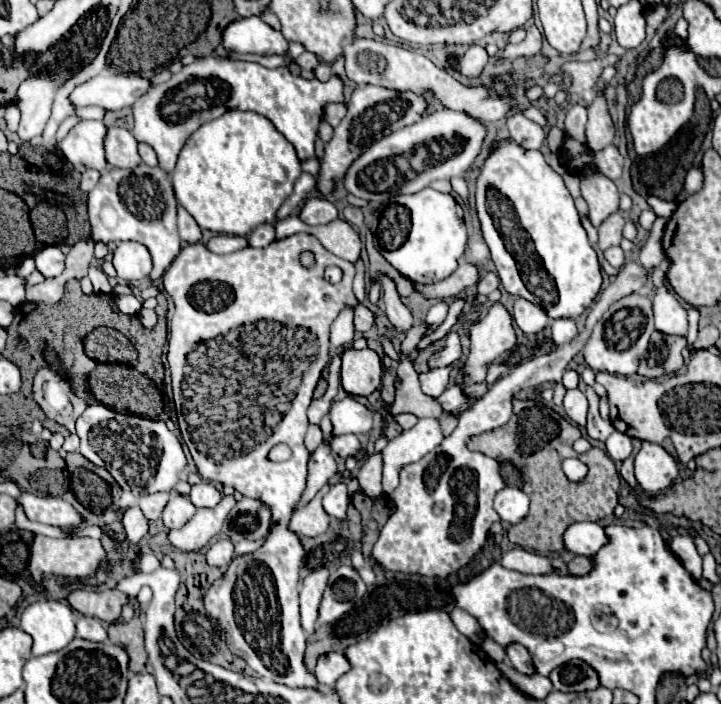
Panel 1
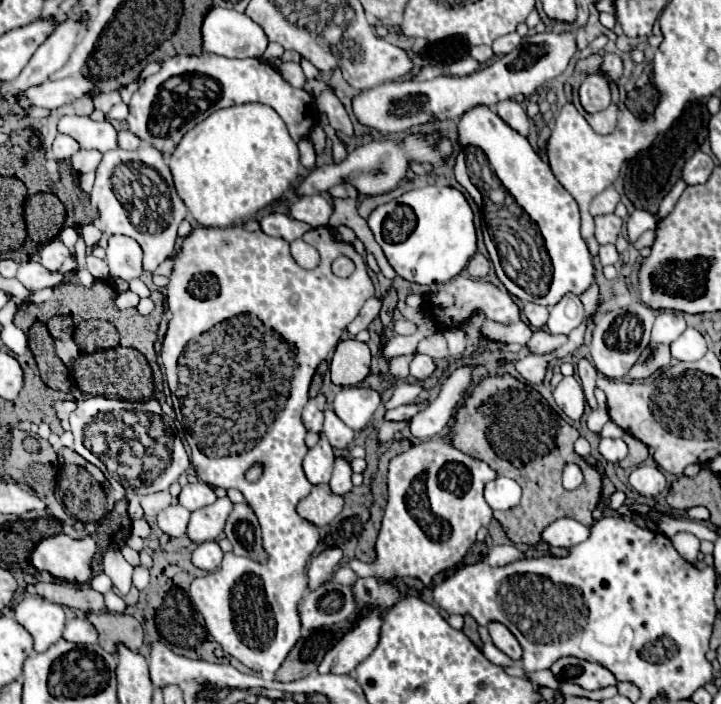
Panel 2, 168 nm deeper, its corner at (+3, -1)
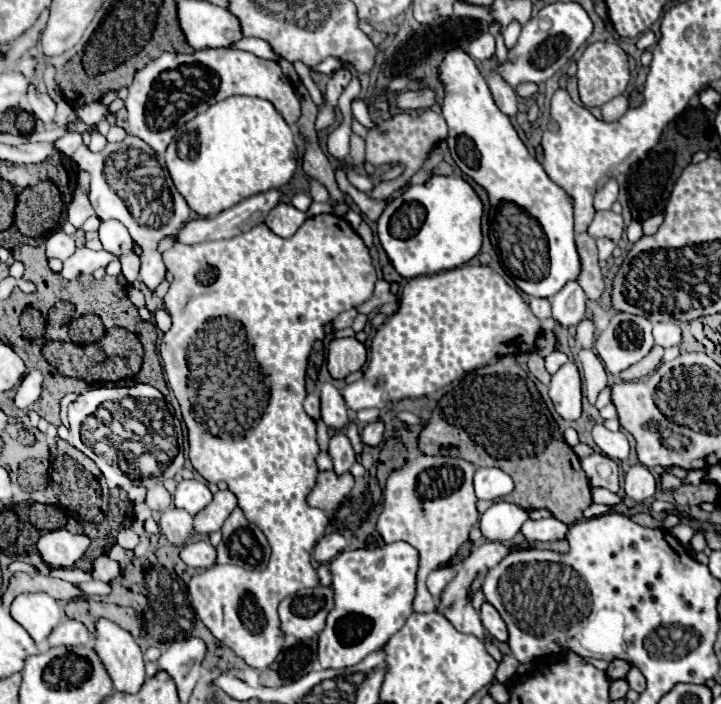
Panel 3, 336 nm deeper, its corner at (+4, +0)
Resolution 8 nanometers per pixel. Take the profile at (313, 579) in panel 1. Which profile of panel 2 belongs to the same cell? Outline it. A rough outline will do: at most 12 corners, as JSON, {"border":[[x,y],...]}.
{"border":[[321,551],[309,565],[309,589],[331,579],[343,551]]}

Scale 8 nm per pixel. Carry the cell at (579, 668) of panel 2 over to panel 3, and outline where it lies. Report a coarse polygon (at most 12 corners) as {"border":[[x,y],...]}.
{"border":[[612,660],[606,676],[622,680],[630,670],[624,660]]}

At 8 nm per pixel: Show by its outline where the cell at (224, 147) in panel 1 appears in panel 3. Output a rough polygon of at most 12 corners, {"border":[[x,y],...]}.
{"border":[[268,100],[180,128],[172,182],[200,218],[288,184],[298,148]]}

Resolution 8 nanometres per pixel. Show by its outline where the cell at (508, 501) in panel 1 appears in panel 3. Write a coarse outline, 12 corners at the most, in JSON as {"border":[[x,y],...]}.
{"border":[[478,468],[474,476],[480,500],[500,500],[514,480],[498,468]]}

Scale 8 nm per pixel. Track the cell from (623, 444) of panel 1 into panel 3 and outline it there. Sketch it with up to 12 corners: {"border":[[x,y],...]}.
{"border":[[594,426],[596,446],[608,458],[622,462],[628,458],[624,432],[610,432]]}

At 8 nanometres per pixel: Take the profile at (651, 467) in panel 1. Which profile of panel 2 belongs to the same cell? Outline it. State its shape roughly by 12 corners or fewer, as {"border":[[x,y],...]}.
{"border":[[639,465],[629,475],[631,487],[643,497],[665,489],[655,465]]}

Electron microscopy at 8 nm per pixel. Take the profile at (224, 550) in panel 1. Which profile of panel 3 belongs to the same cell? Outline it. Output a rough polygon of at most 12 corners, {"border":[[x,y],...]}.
{"border":[[190,542],[180,558],[190,568],[212,568],[216,548],[210,542]]}

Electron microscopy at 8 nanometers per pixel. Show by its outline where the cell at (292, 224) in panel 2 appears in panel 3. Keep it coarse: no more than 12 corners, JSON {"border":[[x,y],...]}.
{"border":[[280,202],[266,216],[266,226],[290,238],[308,214]]}

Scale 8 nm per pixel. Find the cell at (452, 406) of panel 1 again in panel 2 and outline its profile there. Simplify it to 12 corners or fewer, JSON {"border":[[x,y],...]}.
{"border":[[401,405],[385,413],[385,421],[409,421],[417,411],[427,407]]}

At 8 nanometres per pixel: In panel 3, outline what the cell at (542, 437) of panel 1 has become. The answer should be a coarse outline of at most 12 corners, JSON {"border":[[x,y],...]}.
{"border":[[514,356],[472,370],[420,434],[500,468],[504,500],[572,526],[580,458]]}

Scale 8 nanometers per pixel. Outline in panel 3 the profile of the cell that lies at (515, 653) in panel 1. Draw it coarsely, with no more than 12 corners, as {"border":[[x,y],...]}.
{"border":[[488,602],[482,604],[480,618],[490,636],[508,642],[508,630],[500,614]]}

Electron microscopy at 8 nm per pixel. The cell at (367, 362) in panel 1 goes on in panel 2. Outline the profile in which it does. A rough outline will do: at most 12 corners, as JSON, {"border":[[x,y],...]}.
{"border":[[339,341],[331,361],[335,385],[357,385],[371,369],[369,347]]}

